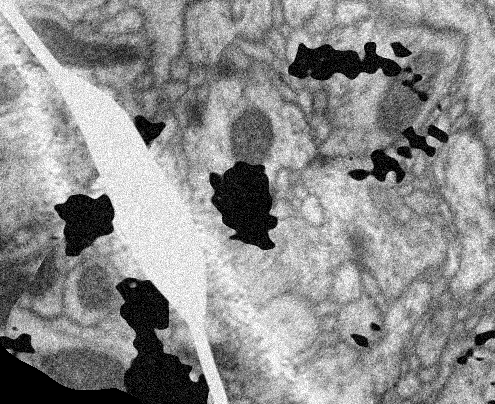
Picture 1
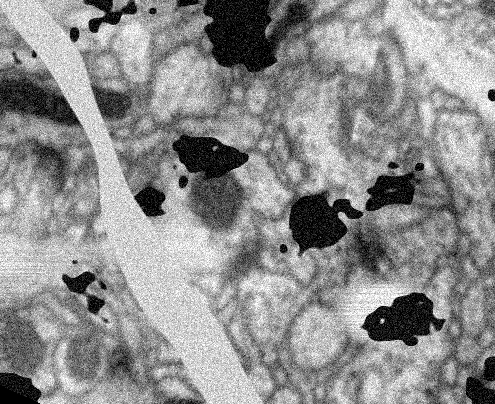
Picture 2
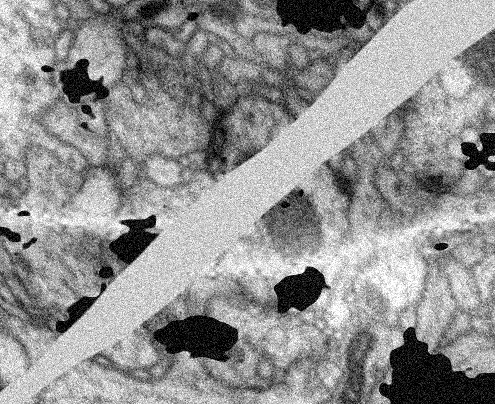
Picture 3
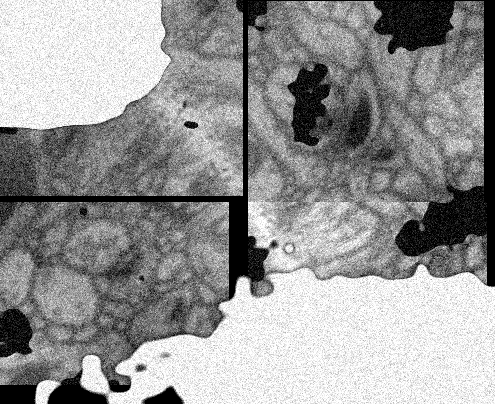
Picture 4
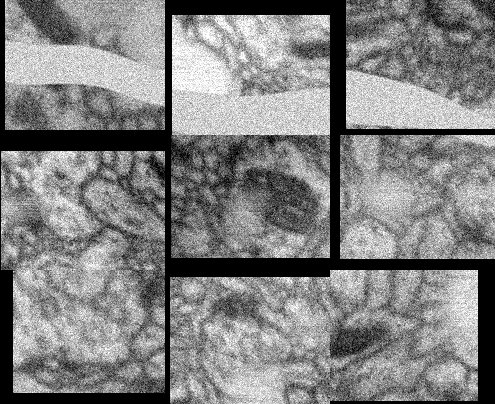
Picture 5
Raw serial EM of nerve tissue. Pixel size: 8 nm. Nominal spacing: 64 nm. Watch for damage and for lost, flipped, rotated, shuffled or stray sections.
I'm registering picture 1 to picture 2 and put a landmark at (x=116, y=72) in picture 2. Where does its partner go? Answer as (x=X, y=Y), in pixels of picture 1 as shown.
(x=140, y=21)

